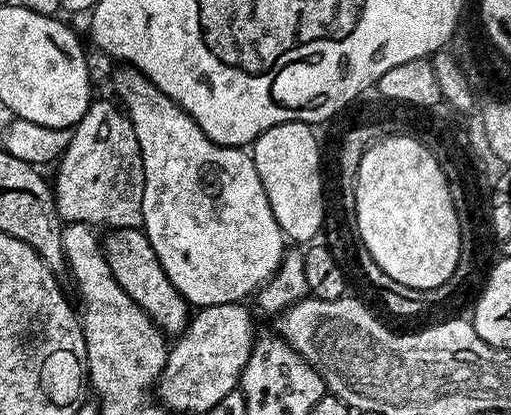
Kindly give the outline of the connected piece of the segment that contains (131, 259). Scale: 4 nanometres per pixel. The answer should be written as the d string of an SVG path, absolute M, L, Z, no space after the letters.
M143 228L108 229L105 234L102 237L102 248L110 263L110 271L114 271L114 279L118 279L118 287L122 287L122 291L126 291L126 295L130 295L130 299L134 299L134 303L138 303L138 307L148 313L165 335L182 334L190 320L190 306L176 290L174 283L170 283Z

